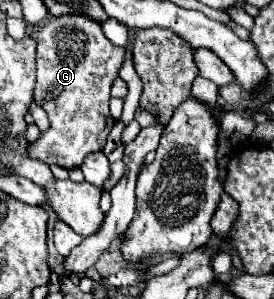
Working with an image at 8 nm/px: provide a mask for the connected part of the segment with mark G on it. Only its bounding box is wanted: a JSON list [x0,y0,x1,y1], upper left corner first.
[28,16,124,170]

